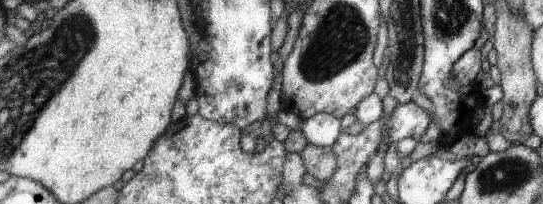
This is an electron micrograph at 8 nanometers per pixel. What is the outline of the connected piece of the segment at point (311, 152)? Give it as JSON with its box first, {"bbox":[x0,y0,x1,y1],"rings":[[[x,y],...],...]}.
{"bbox":[299,143,337,182],"rings":[[[307,143],[299,155],[306,172],[320,182],[328,181],[337,168],[334,150],[330,147],[317,147]]]}

